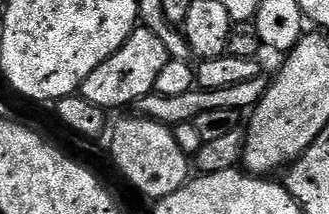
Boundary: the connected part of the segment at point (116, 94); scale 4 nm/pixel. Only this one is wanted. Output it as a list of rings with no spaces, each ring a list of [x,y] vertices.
[[[139,25],[130,34],[128,41],[124,41],[124,45],[120,45],[120,49],[116,49],[116,53],[108,57],[108,61],[100,61],[100,65],[96,65],[96,69],[92,69],[88,77],[84,77],[80,93],[84,101],[100,105],[100,109],[107,113],[113,113],[117,107],[126,107],[129,103],[130,106],[137,105],[140,97],[153,91],[156,76],[170,59],[168,49],[164,49],[164,41],[160,41],[160,37],[152,33],[152,29]]]

